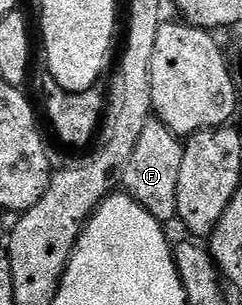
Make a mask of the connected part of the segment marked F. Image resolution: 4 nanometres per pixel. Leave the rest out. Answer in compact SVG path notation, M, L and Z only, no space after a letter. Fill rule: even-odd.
M151 120L144 124L140 138L136 140L120 171L120 186L147 210L157 222L172 223L178 217L178 201L176 188L180 180L180 160L182 159L183 143L162 122Z

